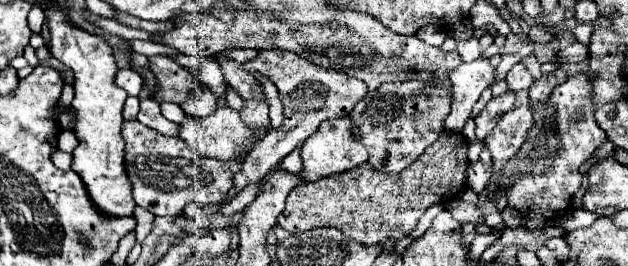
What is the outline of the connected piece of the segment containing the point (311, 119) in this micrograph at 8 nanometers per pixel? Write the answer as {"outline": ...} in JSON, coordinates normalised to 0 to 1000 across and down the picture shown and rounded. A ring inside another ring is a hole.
{"outline":[[[446,184],[411,192],[411,207],[398,229],[389,229],[385,252],[401,282],[427,289],[439,320],[439,335],[446,350],[446,380],[452,395],[452,462],[446,485],[427,492],[427,508],[404,545],[404,560],[392,590],[392,613],[385,620],[382,650],[373,665],[373,711],[366,711],[366,741],[360,756],[354,756],[354,771],[363,763],[369,741],[376,741],[392,695],[411,688],[465,560],[478,553],[494,508],[500,508],[513,455],[557,432],[561,402],[586,350],[586,327],[576,305],[570,305],[551,274],[538,274],[532,259],[516,259],[510,244],[500,244],[497,229],[478,214],[465,192],[446,192]]]}

